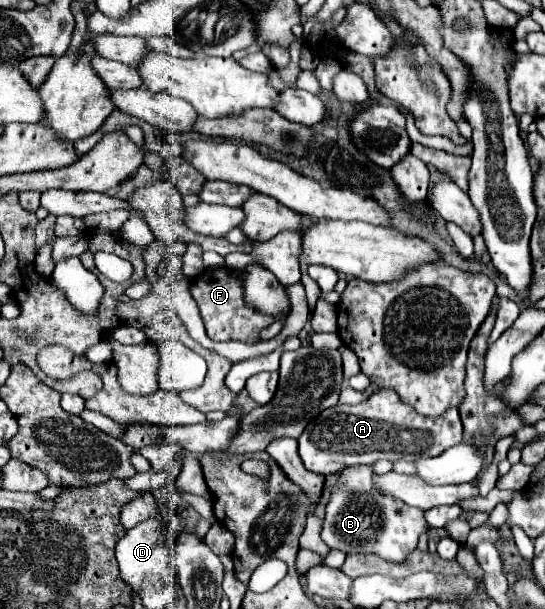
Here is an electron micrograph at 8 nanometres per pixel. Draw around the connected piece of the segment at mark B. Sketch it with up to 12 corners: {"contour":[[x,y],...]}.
{"contour":[[372,467],[340,471],[322,541],[404,561],[424,511],[384,497]]}

